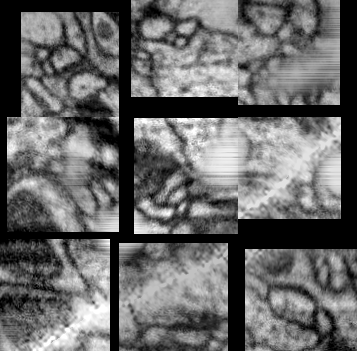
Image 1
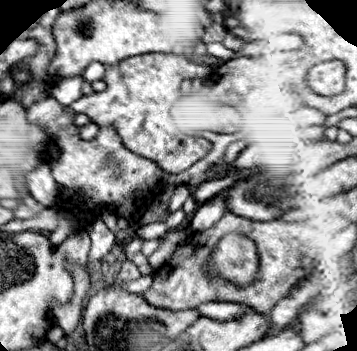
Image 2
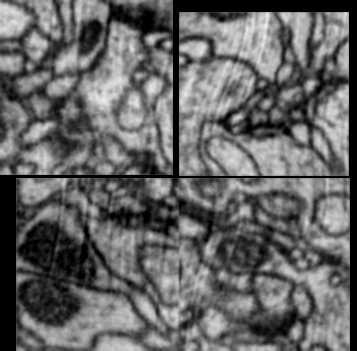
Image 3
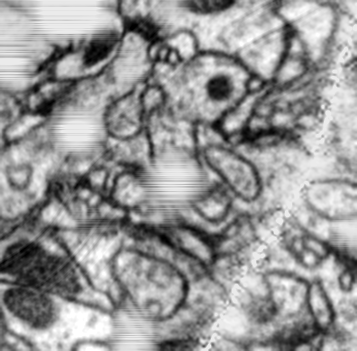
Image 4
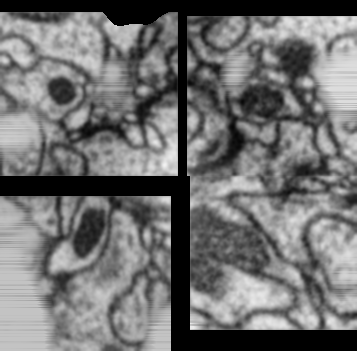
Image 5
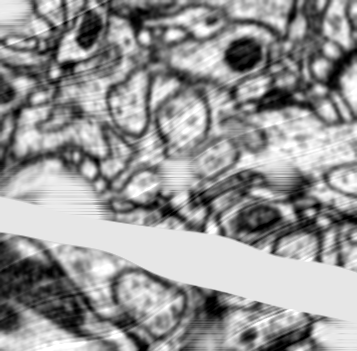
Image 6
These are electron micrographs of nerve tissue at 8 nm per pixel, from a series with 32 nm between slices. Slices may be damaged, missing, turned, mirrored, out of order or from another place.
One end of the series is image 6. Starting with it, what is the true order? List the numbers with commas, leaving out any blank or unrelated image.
6, 5, 4, 3, 2, 1

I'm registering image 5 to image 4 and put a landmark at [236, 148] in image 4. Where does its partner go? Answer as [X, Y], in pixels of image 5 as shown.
[77, 141]

